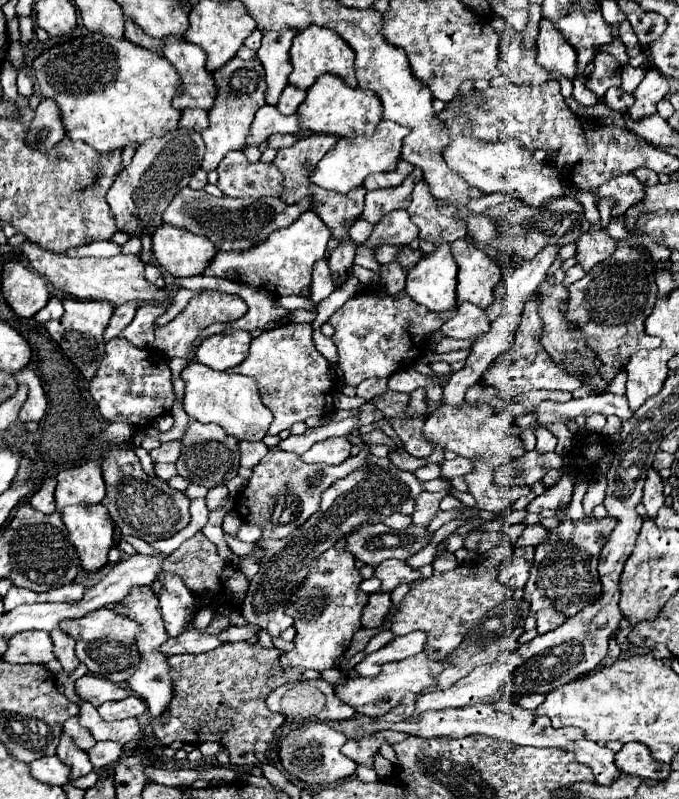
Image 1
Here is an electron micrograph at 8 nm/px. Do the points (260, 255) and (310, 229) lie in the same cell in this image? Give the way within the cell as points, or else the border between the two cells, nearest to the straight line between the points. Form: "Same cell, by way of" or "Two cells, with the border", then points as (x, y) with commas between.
Same cell, by way of (288, 246)

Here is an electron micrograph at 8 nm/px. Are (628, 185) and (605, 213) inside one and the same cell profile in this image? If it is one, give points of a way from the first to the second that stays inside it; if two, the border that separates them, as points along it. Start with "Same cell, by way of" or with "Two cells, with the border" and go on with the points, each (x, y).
Two cells, with the border (597, 202), (601, 201), (604, 198), (613, 199), (616, 202), (616, 205), (613, 209), (612, 217)

